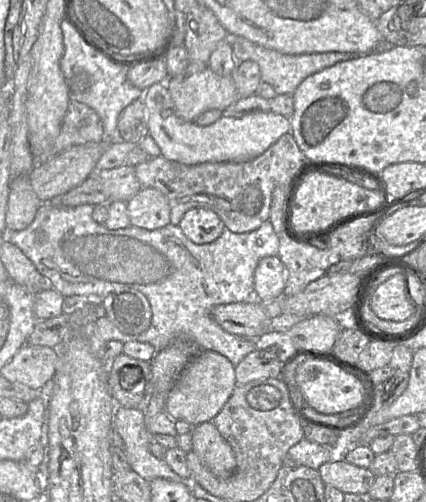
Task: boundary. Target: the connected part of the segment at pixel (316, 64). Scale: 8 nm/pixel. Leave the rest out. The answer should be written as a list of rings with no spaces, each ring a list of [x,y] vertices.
[[[227,34],[227,41],[230,43],[233,56],[238,63],[254,61],[259,65],[262,82],[271,85],[277,95],[293,95],[298,86],[310,75],[334,66],[337,63],[361,56],[353,53],[341,52],[286,55],[275,50],[261,47],[241,36]]]

